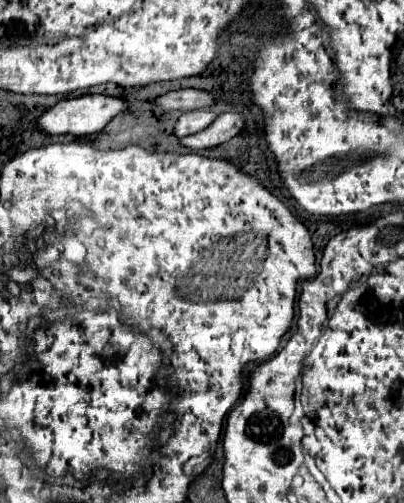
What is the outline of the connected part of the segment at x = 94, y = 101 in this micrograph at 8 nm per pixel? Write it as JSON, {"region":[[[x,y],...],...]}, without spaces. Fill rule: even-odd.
{"region":[[[81,95],[59,101],[39,117],[39,125],[49,135],[91,135],[101,131],[113,117],[125,113],[129,101],[115,95]]]}

